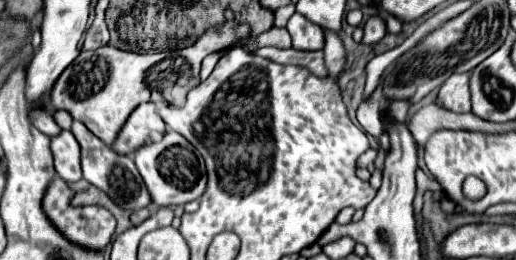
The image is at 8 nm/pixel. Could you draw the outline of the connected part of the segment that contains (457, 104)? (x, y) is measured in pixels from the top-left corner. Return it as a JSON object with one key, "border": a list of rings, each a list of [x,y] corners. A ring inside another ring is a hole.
{"border":[[[452,74],[440,88],[440,102],[446,110],[452,112],[470,112],[470,92],[468,92],[470,74]]]}

